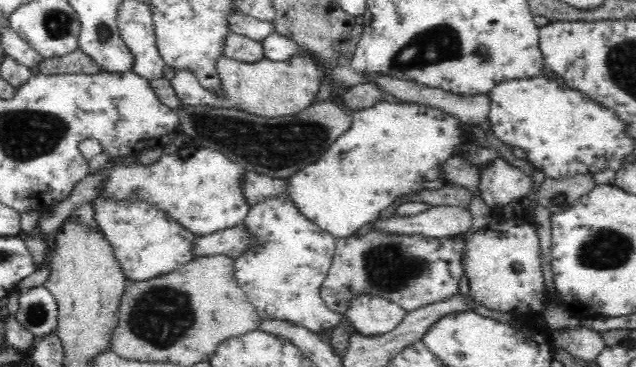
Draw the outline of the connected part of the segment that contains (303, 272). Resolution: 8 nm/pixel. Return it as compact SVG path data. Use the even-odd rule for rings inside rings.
M284 195L273 196L252 205L245 224L259 237L259 244L235 259L235 278L240 289L248 296L249 302L255 305L259 316L263 320L287 321L295 327L304 327L316 333L328 333L341 326L343 314L332 311L320 295L320 285L332 265L338 239L304 217L296 204Z

